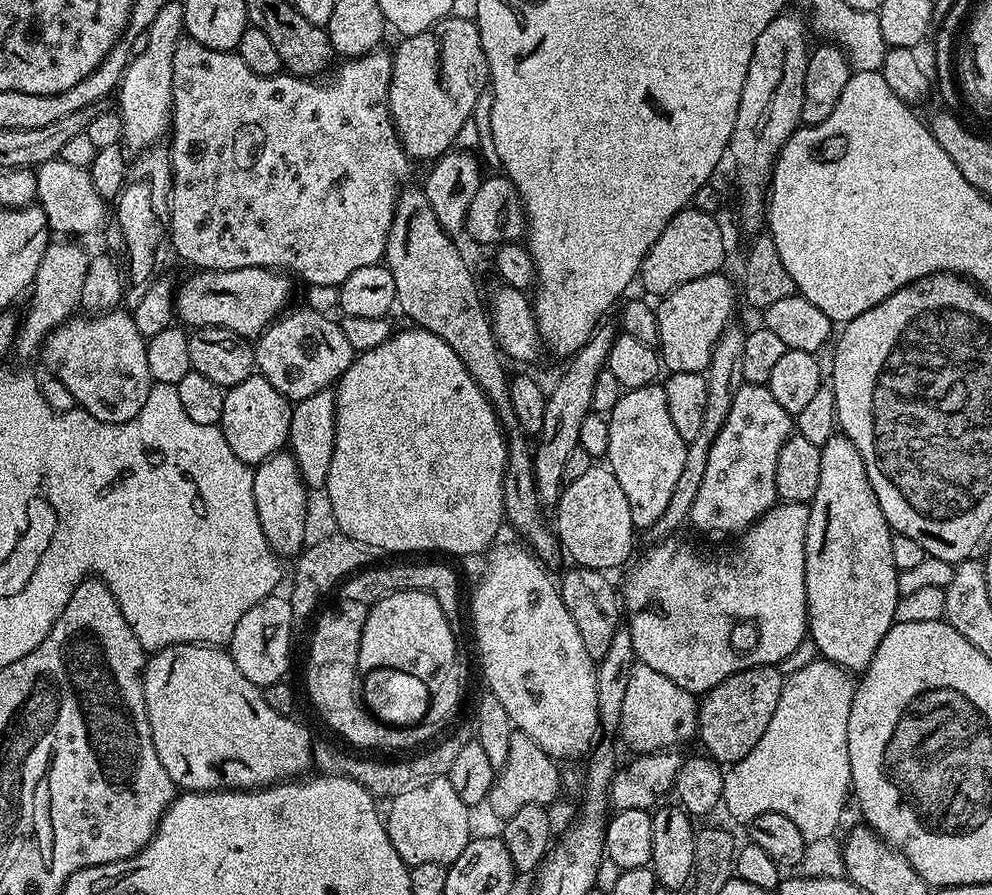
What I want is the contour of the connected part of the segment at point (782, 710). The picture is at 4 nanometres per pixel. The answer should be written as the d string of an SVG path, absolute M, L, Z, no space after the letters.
M823 658L815 659L810 661L809 664L802 665L793 676L789 675L785 679L782 686L782 698L778 698L778 710L774 710L774 718L770 718L770 726L766 726L766 732L759 739L758 745L754 746L754 749L746 758L740 759L738 763L731 765L725 771L722 798L723 809L727 810L734 819L744 820L743 822L750 822L754 818L758 818L758 814L766 814L767 812L786 814L786 818L790 818L790 822L794 822L794 826L798 826L798 830L802 830L805 841L808 842L824 839L827 836L833 835L839 829L839 815L843 804L850 797L852 775L850 774L850 754L848 753L848 723L850 722L850 706L856 693L856 684L848 669L840 668Z

